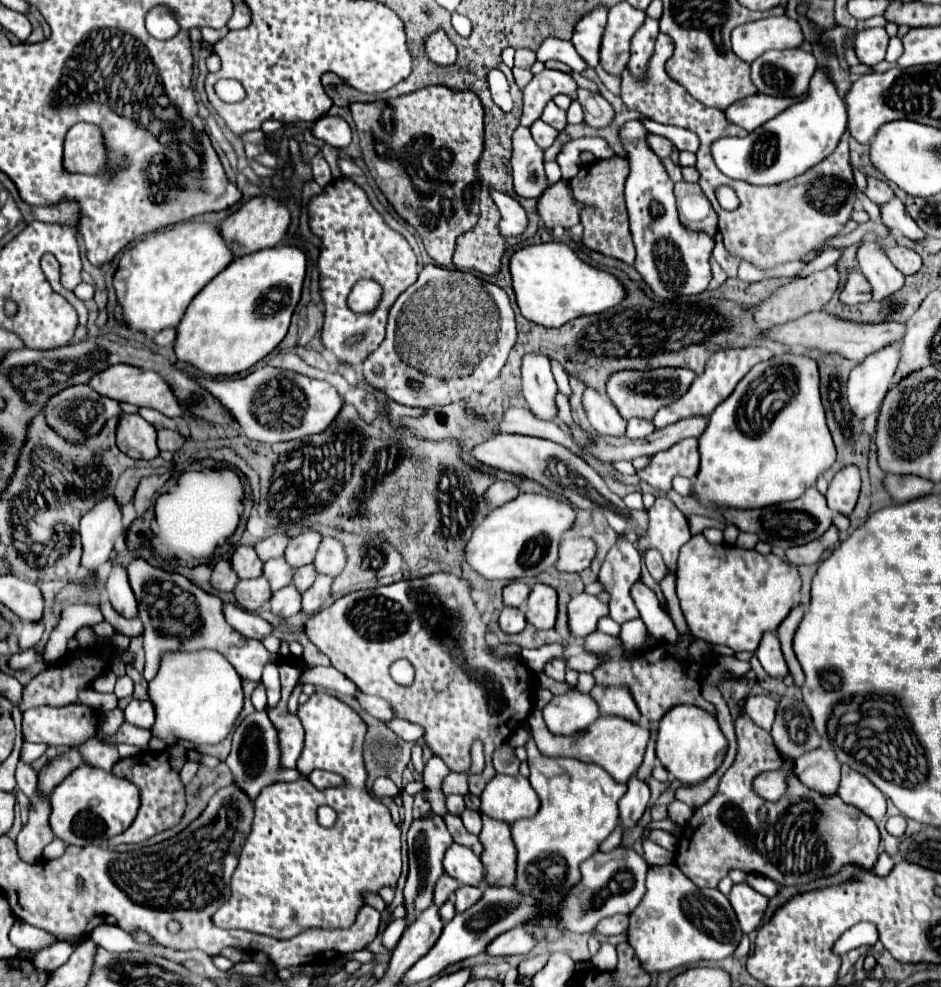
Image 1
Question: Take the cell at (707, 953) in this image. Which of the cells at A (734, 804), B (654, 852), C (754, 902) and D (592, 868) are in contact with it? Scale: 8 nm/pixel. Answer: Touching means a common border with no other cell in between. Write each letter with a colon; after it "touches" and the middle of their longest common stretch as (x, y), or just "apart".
A: touches (691, 880)
B: touches (661, 865)
C: touches (735, 915)
D: touches (645, 892)

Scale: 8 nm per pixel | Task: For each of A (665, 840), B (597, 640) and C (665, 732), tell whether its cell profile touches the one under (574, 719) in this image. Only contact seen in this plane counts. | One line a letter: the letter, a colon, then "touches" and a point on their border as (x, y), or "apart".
A: apart
B: apart
C: apart

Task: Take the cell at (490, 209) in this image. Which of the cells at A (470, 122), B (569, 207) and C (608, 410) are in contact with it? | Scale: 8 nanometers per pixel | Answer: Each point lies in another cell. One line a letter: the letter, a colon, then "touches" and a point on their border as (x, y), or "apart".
A: touches (463, 233)
B: touches (537, 211)
C: apart

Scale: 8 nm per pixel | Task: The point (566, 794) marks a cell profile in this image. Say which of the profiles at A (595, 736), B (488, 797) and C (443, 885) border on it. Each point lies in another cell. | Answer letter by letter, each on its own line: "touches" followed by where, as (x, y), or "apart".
A: touches (576, 760)
B: touches (538, 800)
C: apart

